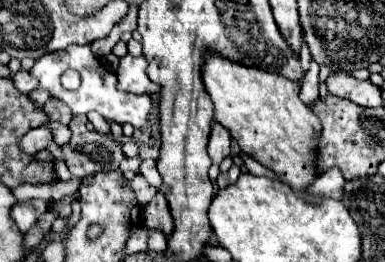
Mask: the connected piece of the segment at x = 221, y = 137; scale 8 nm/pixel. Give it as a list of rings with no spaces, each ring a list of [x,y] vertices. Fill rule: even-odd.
[[[213,124],[211,136],[209,136],[209,156],[213,158],[215,164],[221,164],[225,156],[229,156],[229,146],[231,146],[231,134],[225,126]]]

